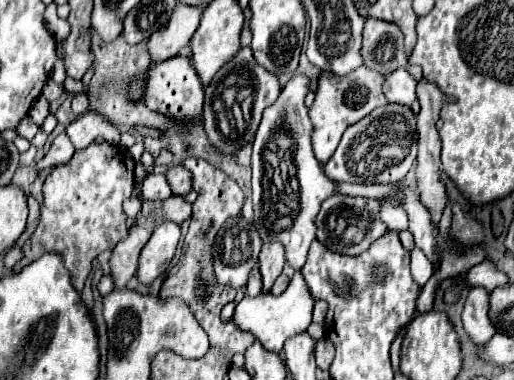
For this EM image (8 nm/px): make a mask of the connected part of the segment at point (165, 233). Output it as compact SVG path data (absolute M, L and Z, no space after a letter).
M162 223L158 225L148 243L144 245L144 249L140 251L140 259L138 259L138 271L136 277L140 283L150 285L158 275L162 275L174 253L176 253L176 245L180 241L180 227L174 223Z

